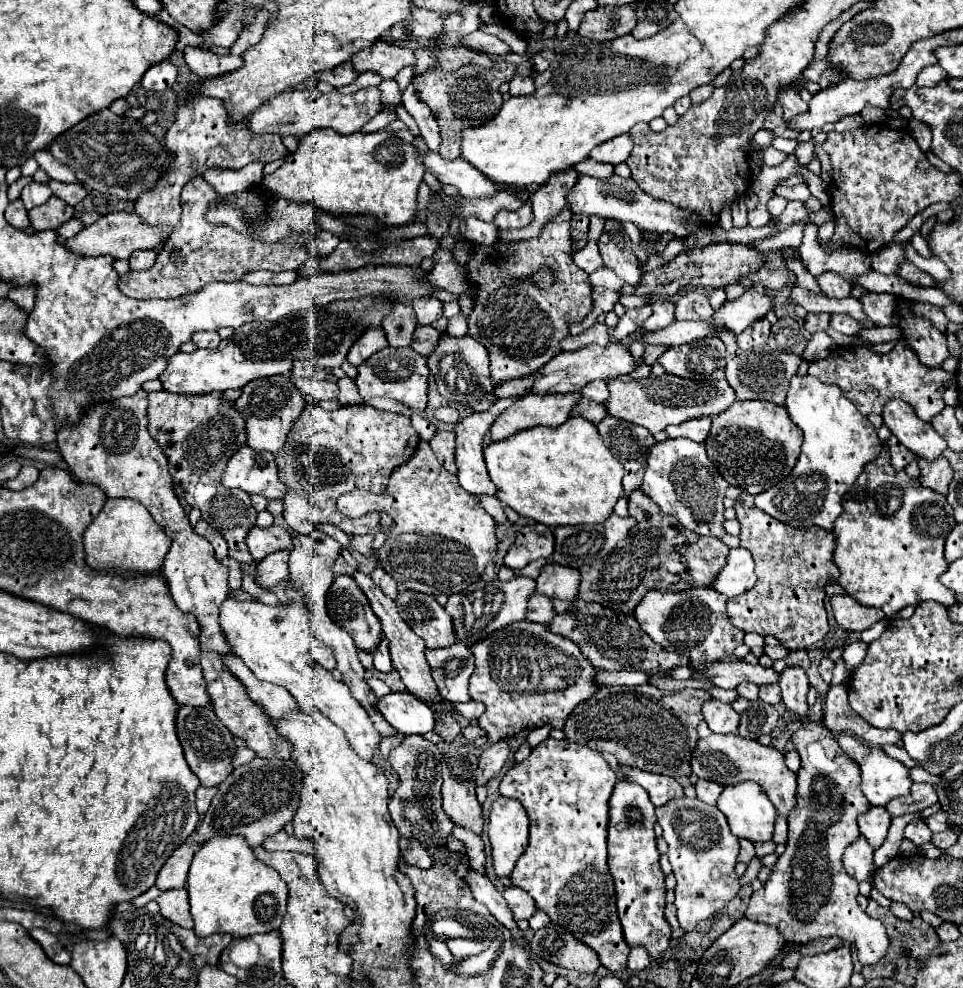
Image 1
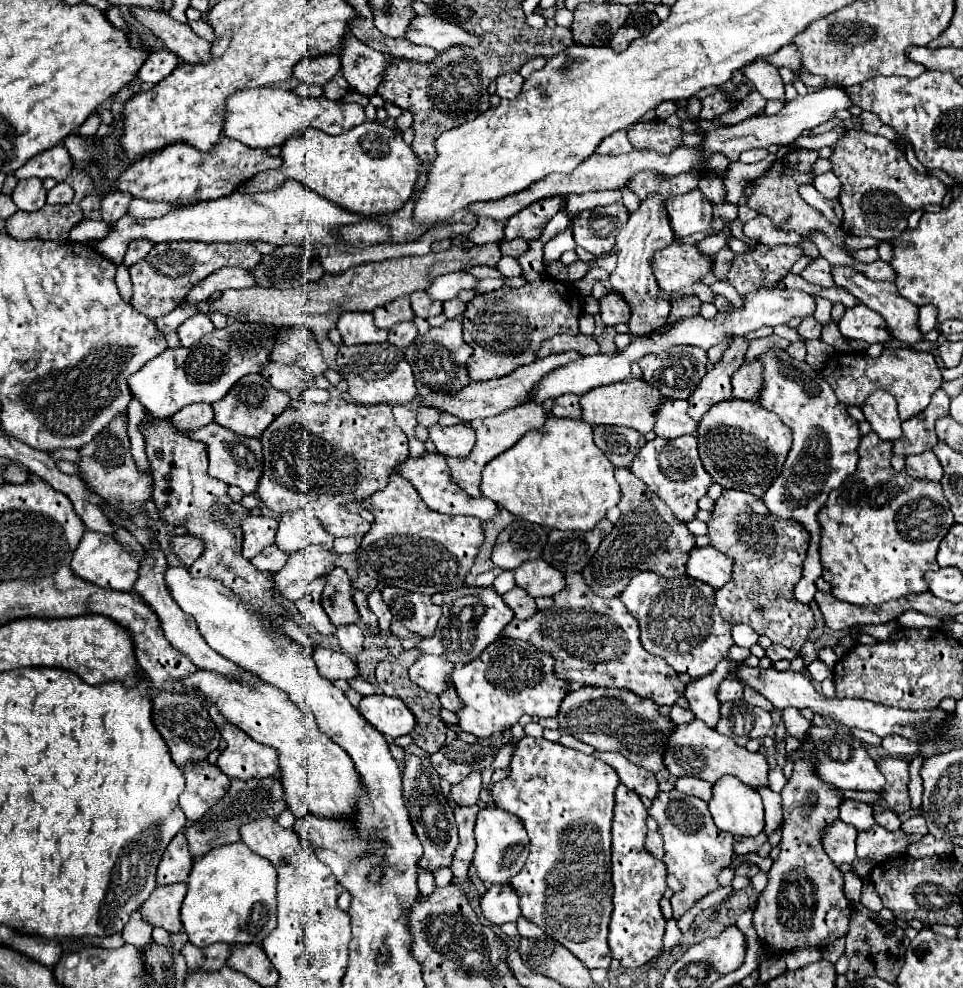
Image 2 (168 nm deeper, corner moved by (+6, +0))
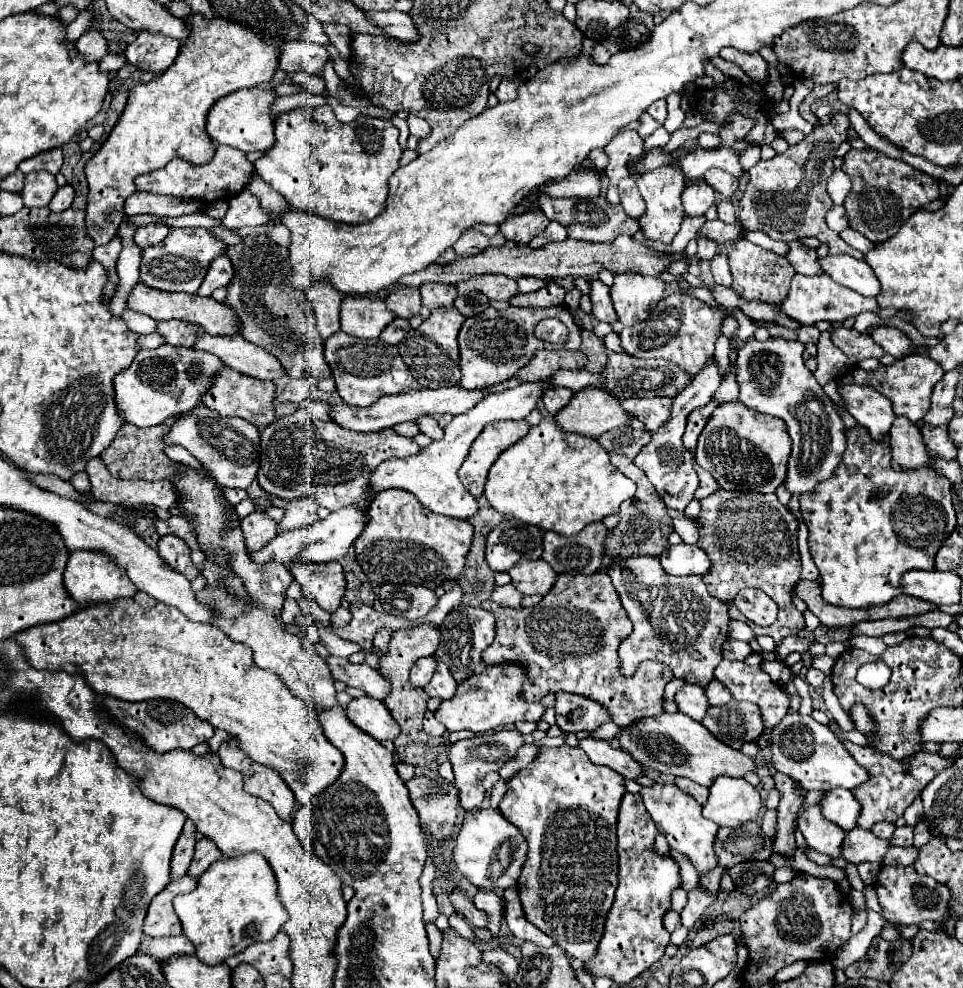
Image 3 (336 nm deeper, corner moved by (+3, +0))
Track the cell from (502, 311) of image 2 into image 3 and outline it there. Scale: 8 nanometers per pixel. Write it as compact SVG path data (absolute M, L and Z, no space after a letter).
M560 304L560 306L550 306L550 308L520 308L520 306L510 306L508 310L494 310L494 308L486 308L484 312L466 318L466 322L460 328L458 334L458 344L460 344L460 356L462 356L462 378L460 378L460 386L466 390L472 388L484 388L484 386L494 386L500 384L508 378L512 378L518 368L522 368L532 354L536 354L536 350L546 348L544 340L538 340L534 336L534 326L542 320L542 318L560 318L570 334L568 340L562 346L552 346L558 350L578 350L582 344L580 338L580 328L576 326L568 306Z

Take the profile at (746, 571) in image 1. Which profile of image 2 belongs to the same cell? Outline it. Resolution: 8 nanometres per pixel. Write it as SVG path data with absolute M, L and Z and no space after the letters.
M695 546L689 552L689 558L685 562L687 576L707 582L713 588L721 588L725 582L729 582L729 576L733 572L733 562L719 550L713 550L711 546Z

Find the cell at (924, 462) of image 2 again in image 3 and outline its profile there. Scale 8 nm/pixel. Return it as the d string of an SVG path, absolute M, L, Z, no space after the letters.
M898 416L890 430L890 446L894 462L898 462L904 470L918 470L918 468L934 470L932 458L928 454L918 424L912 424L910 420Z

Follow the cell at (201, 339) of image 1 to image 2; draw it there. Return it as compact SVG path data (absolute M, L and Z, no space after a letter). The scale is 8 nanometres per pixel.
M195 314L191 316L189 320L185 320L181 326L179 326L179 340L181 340L181 346L193 346L193 342L199 342L203 334L209 334L213 332L215 326L213 322L209 320L209 316L205 314Z

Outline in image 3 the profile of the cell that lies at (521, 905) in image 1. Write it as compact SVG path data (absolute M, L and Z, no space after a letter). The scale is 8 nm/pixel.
M488 890L488 892L476 892L476 896L472 900L474 900L476 908L486 912L488 930L492 934L498 934L500 932L500 922L504 920L504 914L506 914L506 900L504 900L504 896Z

